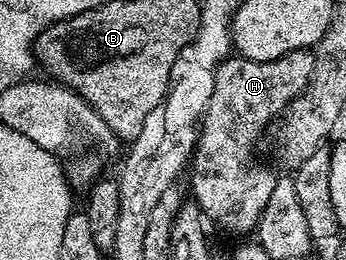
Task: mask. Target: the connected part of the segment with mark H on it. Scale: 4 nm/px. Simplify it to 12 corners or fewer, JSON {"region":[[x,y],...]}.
{"region":[[312,49],[217,66],[191,168],[208,221],[254,233],[277,179],[255,143],[311,81]]}

